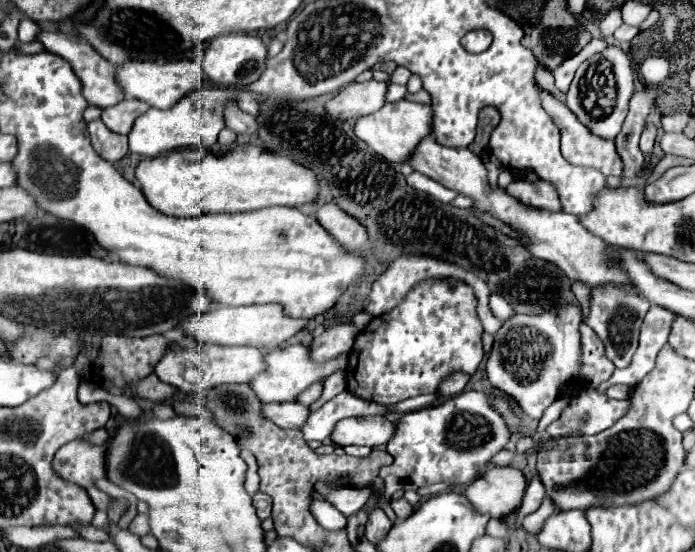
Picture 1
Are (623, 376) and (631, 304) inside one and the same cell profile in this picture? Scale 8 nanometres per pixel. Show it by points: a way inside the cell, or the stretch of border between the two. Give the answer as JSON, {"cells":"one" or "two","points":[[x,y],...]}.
{"cells":"two","points":[[615,368],[626,368],[632,362],[637,351],[637,344],[639,344],[640,327],[651,304]]}

